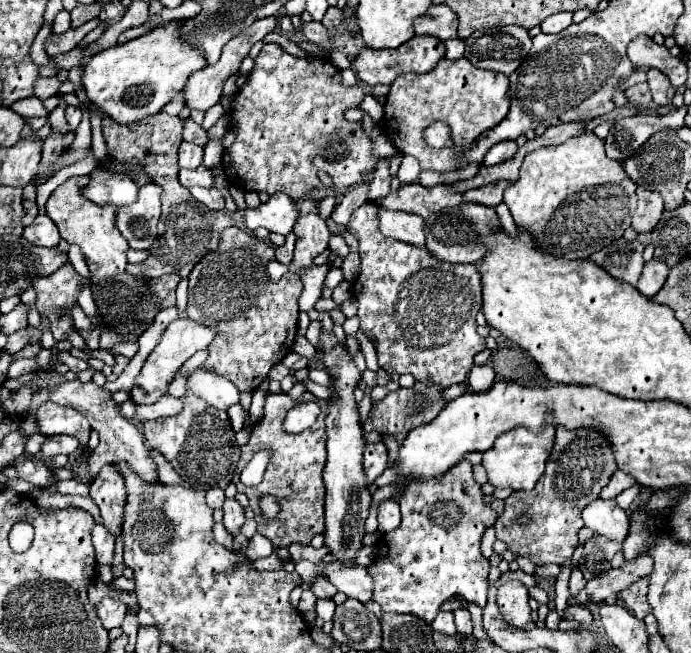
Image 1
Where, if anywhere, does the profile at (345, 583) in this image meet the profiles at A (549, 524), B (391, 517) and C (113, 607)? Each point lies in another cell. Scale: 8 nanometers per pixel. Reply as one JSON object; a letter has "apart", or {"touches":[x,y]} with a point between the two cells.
{"A":"apart","B":"apart","C":"apart"}

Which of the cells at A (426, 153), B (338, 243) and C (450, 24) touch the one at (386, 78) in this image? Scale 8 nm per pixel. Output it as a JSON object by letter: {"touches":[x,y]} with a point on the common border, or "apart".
{"A":{"touches":[417,72]},"B":"apart","C":{"touches":[431,35]}}

